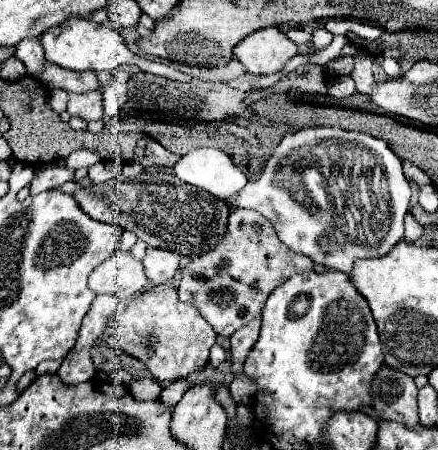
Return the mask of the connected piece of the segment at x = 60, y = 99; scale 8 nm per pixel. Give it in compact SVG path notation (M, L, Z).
M51 90L51 94L49 94L49 104L51 104L51 108L55 108L55 112L67 110L69 96L71 96L71 94L67 94L65 90Z

